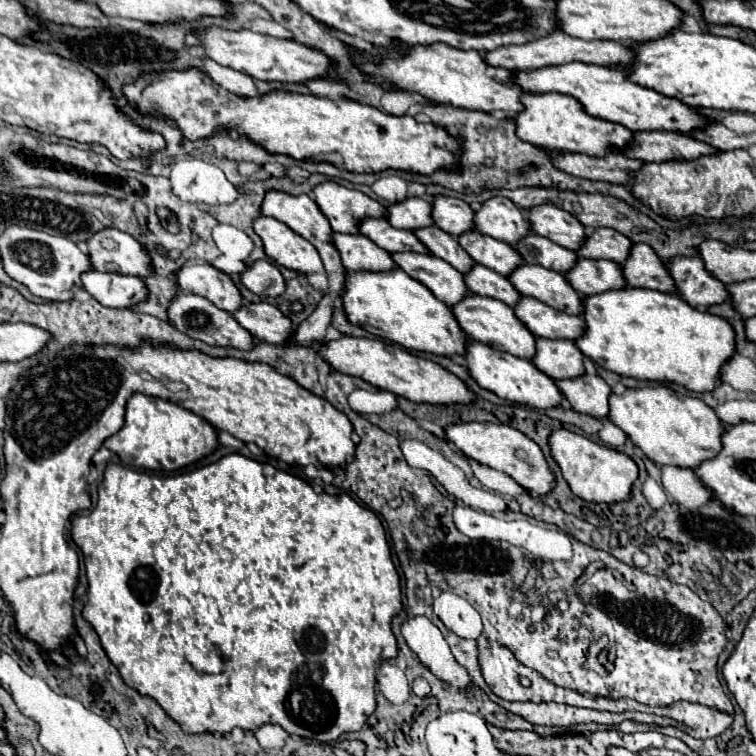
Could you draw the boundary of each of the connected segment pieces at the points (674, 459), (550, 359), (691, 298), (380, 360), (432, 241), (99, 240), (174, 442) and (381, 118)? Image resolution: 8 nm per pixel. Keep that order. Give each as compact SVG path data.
M667 386L627 388L623 394L613 392L609 396L607 418L621 428L649 460L681 468L695 468L703 460L717 456L721 450L721 432L725 430L713 408L703 400L677 394Z
M535 338L537 352L533 356L533 364L547 376L563 380L577 378L583 370L583 354L571 340L549 340Z
M677 256L677 260L667 260L665 266L675 282L677 296L685 298L685 302L693 308L709 308L713 304L721 304L729 300L725 284L715 280L699 258Z
M341 336L337 340L321 342L317 348L319 356L337 368L343 374L363 378L365 382L389 390L397 396L403 396L413 402L429 402L429 404L469 404L475 400L475 394L451 372L443 370L439 364L415 356L401 348L399 344L393 346L393 342L385 344L385 340L377 338L353 338L353 336Z
M425 226L425 228L413 230L413 234L427 246L427 252L431 256L437 256L437 258L445 260L455 270L467 272L473 266L473 260L459 246L459 242L451 234L443 232L441 228L437 228L437 226Z
M117 228L95 232L85 244L89 262L99 272L117 272L127 276L153 274L147 250L133 236Z
M133 394L125 406L125 424L103 444L127 466L143 470L179 470L217 448L217 430L201 416L169 402L145 394Z
M195 66L173 72L139 72L133 82L123 84L123 94L139 114L173 120L187 140L211 138L215 132L227 130L249 138L269 154L329 162L351 172L383 172L393 168L433 174L437 168L457 166L461 152L461 140L431 122L421 124L411 116L391 116L349 98L327 100L279 90L243 98L227 92Z

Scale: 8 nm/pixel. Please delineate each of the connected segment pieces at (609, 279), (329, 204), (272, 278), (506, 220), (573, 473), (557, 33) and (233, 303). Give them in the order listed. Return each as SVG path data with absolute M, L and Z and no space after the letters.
M579 258L577 264L569 272L565 272L565 278L571 284L571 288L583 296L625 286L621 266L611 260Z
M331 180L317 184L313 188L313 198L335 232L357 234L359 220L387 216L387 208L381 202Z
M255 260L249 268L245 268L245 272L241 274L241 284L261 298L275 298L285 290L285 280L279 268L269 260Z
M493 196L481 204L473 216L473 228L507 244L515 244L531 232L523 210L501 196Z
M565 428L551 432L549 448L575 496L581 496L587 502L619 502L629 498L631 486L637 480L637 466L629 456Z
M553 30L549 36L541 36L541 40L531 40L525 44L511 44L505 48L495 48L483 54L483 60L489 66L507 68L507 70L535 70L553 64L567 64L567 62L583 62L583 64L597 64L597 66L615 66L615 64L629 64L633 60L633 52L623 42L611 40L581 40L573 36L565 36L561 30Z
M189 262L181 266L175 276L181 292L205 296L217 308L227 312L235 312L237 308L241 308L241 296L233 280L225 272L213 268L209 262Z

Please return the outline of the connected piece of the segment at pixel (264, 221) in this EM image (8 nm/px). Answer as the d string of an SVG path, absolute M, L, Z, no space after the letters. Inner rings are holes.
M257 216L257 220L253 220L253 230L263 240L267 258L275 264L301 274L323 272L317 248L303 236L295 234L287 224L267 216Z

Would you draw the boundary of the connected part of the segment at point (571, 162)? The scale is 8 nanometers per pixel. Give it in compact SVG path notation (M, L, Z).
M549 152L553 156L553 164L561 168L561 172L569 172L571 176L587 178L587 180L603 180L613 184L629 184L629 170L639 170L643 166L641 160L627 158L619 152L609 152L609 156L585 156L571 152Z

